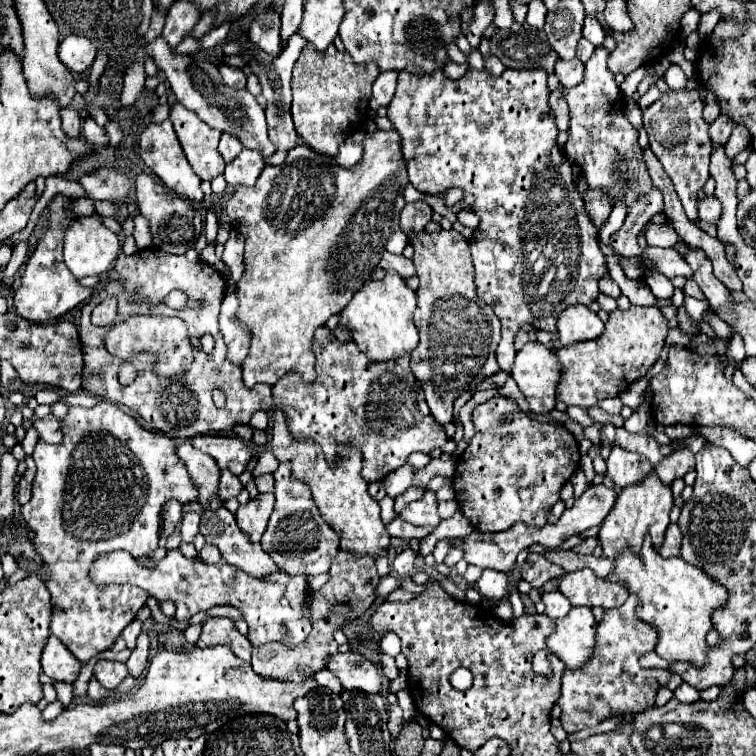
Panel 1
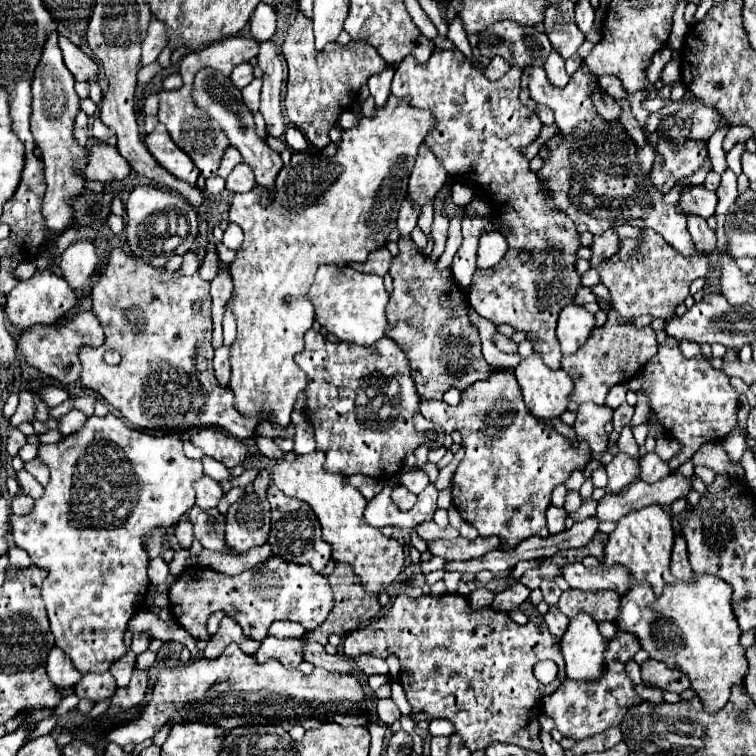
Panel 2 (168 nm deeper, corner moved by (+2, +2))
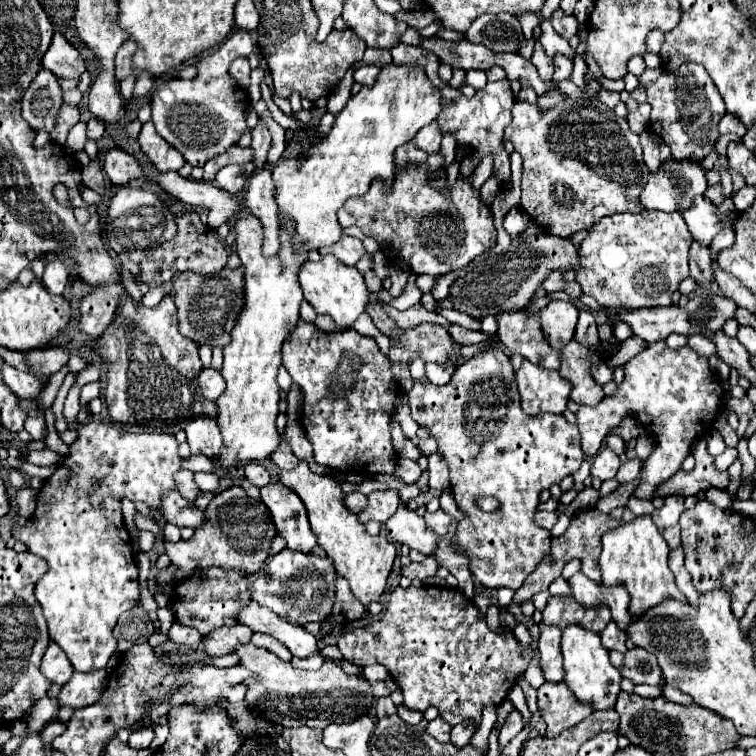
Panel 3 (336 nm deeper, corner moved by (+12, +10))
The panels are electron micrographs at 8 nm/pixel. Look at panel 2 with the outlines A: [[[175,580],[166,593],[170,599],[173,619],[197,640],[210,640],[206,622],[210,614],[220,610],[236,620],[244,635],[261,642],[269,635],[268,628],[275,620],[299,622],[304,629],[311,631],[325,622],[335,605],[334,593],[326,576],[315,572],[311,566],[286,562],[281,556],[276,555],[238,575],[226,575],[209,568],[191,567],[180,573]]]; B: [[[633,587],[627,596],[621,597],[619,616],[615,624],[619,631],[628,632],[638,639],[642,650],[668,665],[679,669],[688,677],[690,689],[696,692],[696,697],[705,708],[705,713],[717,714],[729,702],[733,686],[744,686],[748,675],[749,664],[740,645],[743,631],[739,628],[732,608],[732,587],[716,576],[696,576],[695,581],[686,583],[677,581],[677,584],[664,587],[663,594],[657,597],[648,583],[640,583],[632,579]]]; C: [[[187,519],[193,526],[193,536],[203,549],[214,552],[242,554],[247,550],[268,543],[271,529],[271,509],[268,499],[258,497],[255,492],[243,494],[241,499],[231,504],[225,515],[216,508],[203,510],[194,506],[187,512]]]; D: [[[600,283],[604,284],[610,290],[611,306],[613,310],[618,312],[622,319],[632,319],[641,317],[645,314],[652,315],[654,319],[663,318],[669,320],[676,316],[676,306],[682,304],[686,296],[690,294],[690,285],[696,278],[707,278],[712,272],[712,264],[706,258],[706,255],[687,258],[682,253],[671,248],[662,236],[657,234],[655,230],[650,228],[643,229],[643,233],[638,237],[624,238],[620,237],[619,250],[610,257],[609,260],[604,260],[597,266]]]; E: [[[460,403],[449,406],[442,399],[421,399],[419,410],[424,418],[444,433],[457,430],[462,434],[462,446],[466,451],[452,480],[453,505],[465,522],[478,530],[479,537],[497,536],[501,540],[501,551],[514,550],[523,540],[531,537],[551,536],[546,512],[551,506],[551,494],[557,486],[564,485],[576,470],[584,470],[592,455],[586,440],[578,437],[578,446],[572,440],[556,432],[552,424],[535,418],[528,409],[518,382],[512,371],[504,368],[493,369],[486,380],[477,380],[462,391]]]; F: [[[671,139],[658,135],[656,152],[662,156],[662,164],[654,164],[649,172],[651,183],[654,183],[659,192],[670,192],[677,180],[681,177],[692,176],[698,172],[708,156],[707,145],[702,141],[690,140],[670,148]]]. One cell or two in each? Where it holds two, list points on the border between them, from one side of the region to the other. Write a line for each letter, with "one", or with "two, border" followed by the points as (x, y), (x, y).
A: one
B: one
C: two, border (225, 515), (224, 541), (232, 551)
D: one
E: one
F: one

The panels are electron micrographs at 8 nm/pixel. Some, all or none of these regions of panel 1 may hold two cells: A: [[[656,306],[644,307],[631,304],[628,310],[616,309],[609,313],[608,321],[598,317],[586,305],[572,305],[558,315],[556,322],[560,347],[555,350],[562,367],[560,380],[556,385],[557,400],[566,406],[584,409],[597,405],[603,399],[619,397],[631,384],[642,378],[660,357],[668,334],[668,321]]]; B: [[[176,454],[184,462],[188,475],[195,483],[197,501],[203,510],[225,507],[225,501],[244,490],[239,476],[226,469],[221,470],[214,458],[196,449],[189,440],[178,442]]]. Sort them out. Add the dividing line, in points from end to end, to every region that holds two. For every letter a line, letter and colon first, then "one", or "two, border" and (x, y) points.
A: two, border (605, 323), (602, 333), (597, 337), (560, 346)
B: two, border (221, 470), (216, 485), (216, 493), (224, 501)

